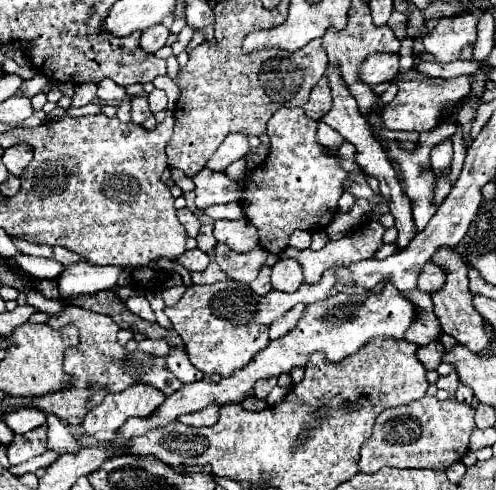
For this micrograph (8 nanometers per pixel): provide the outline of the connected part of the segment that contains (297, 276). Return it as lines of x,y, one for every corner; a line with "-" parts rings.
287,258
287,260
279,260
273,266
271,284
279,292
295,292
301,286
301,282
303,282
303,268
297,264
297,260

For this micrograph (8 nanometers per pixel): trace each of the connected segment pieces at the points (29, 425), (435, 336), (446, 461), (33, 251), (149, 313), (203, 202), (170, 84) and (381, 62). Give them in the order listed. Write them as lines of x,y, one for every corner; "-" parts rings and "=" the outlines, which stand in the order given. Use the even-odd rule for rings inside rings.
19,408
5,412
1,420
15,432
15,434
25,434
33,428
39,428
45,424
45,414
37,408
=
413,288
409,292
401,292
401,296
409,296
409,300
413,300
417,304
417,308
421,308
421,316
417,318
417,322
413,322
405,330
403,338
417,346
425,346
429,342
439,340
439,324
437,324
437,316
433,314
431,296
425,292
419,292
417,288
=
423,396
415,402
409,402
407,406
397,406
381,412
377,416
371,438
361,448
361,460
359,468
365,474
375,474
377,470
391,466
391,468
431,468
431,470
447,470
453,462
461,460
469,452
469,438
475,428
473,422
475,408
461,404
457,400
437,400
435,396
=
11,237
11,239
15,246
22,250
25,254
45,258
51,258
53,255
53,247
51,246
36,245
13,237
=
145,296
127,298
125,304
127,304
127,308
129,308
133,314
137,314
139,318
149,320
149,322
155,322
155,314
153,314
153,310
151,310
151,306
149,306
149,302
147,302
=
203,168
193,176
195,182
195,204
199,210
211,206
211,204
225,204
225,202
237,202
241,198
241,186
233,180
229,180
223,172
215,172
209,168
=
158,76
153,80
155,88
161,89
166,92
168,96
167,109
170,111
175,110
175,106
179,97
179,90
175,82
168,76
=
373,54
367,56
359,68
363,84
375,86
389,82
399,72
399,54

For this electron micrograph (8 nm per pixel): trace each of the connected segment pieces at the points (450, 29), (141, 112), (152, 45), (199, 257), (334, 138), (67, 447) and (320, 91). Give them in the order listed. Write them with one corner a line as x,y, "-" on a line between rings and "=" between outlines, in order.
465,10
457,18
441,18
437,28
427,32
423,38
425,52
435,58
435,62
459,60
465,44
473,44
477,38
477,14
=
147,96
131,98
131,120
135,124
143,124
149,116
151,116
151,110
149,110
149,104
147,104
=
157,24
153,28
147,28
143,34
141,34
141,48
147,52
147,54
155,54
159,48
165,46
165,40
169,36
169,30
163,26
163,24
=
193,248
193,250
187,250
185,252
185,256
181,256
181,260
177,260
183,268
187,268
189,272
201,272
201,270
205,270
207,268
207,264
209,264
209,254
205,254
205,252
201,252
199,248
=
319,122
317,140
319,140
321,144
325,144
325,148
339,148
339,144
343,142
343,138
339,136
339,132
333,130
333,128
329,128
329,126
323,124
323,122
=
49,414
47,426
49,426
49,434
47,434
49,450
55,450
57,454
77,454
83,448
83,444
77,440
77,434
57,416
=
323,76
323,78
317,82
317,86
313,88
311,98
309,98
309,102
303,106
303,110
305,110
305,114
307,114
309,118
319,121
331,110
332,102
329,82
327,82
327,78

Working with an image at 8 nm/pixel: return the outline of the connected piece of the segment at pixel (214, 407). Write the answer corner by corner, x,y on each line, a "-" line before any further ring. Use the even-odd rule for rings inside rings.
209,404
209,408
203,408
201,412
191,412
185,416
179,416
179,422
189,426
213,426
219,420
219,404

